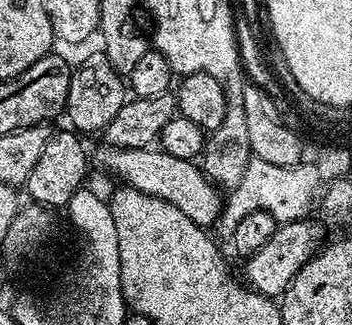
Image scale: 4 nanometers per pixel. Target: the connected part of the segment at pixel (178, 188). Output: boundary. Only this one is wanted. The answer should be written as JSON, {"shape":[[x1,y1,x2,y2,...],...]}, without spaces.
{"shape":[[105,143,99,145,99,149,95,153,93,150,92,153,93,164,95,161,104,172,115,173,122,180,119,182,125,183,129,188,138,189,142,193,164,199,168,203,172,203,172,207,180,207,180,211,184,211,184,215,188,215,188,219,192,219,192,223,197,225,210,227,218,220,218,216,224,208,223,198,221,196,218,198,218,193,220,194,219,186,215,185,194,161,176,159,176,155,168,155,154,147,148,149,117,149]]}

